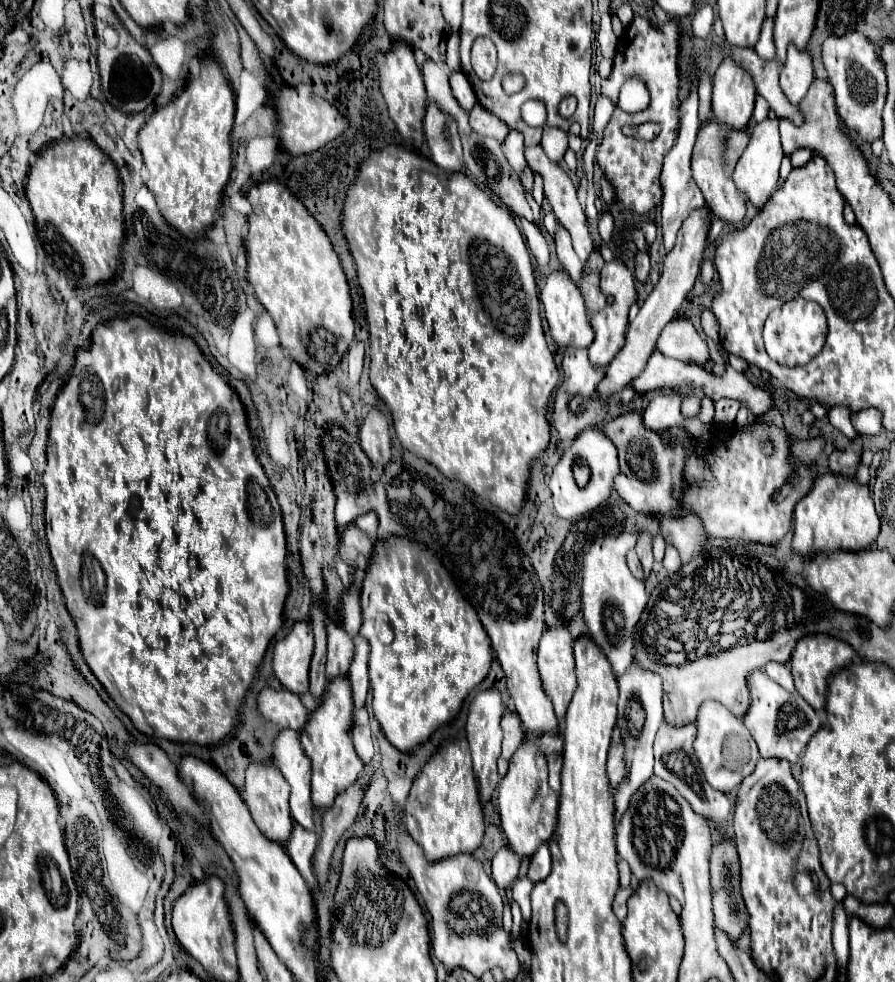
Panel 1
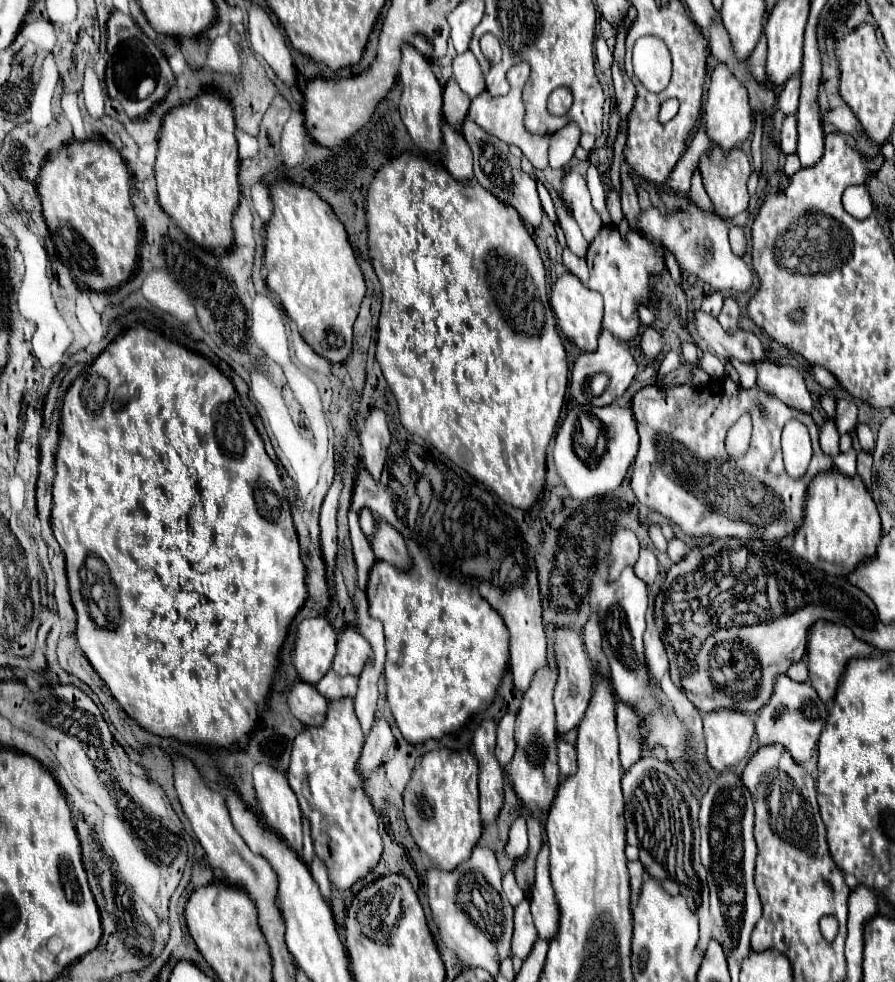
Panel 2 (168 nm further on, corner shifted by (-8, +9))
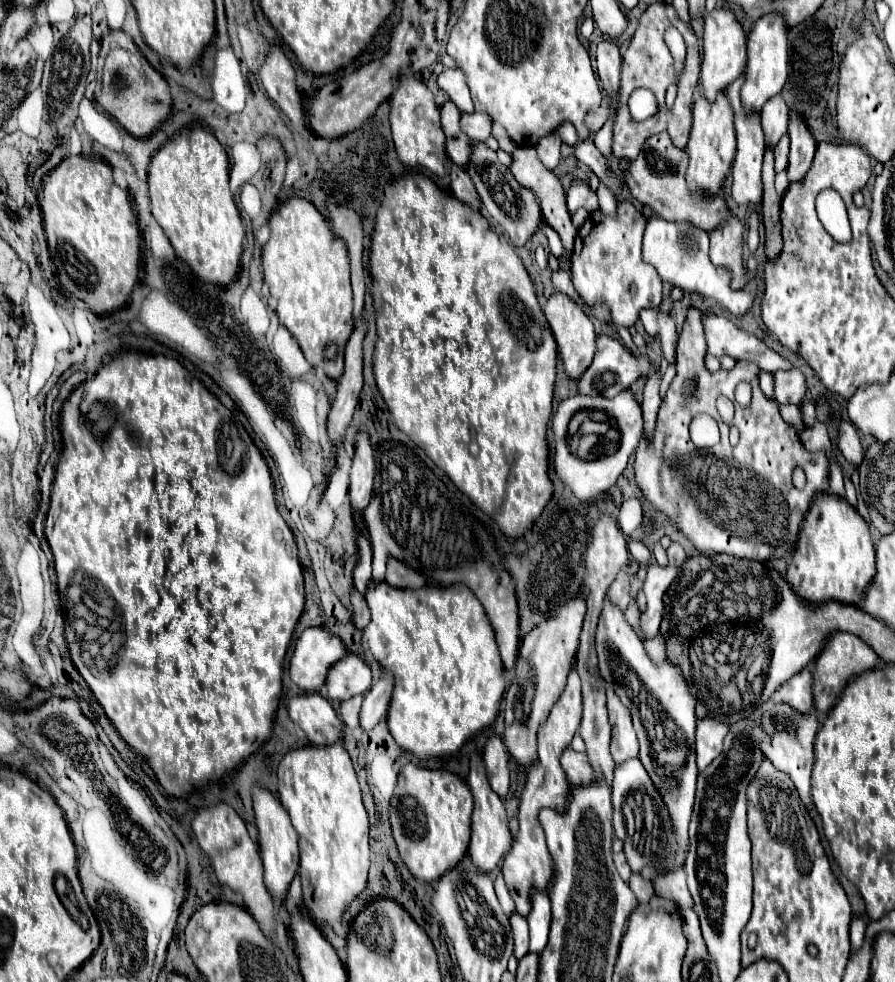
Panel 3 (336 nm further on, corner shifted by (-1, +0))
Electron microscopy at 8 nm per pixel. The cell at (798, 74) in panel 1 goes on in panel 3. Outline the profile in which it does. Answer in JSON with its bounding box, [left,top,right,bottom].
[760,95,788,147]

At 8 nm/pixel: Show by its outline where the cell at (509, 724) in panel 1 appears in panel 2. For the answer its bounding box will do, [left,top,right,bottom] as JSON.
[495,714,515,768]

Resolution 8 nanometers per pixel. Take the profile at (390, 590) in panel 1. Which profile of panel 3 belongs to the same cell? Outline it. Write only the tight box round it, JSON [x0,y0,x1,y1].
[362,581,506,757]

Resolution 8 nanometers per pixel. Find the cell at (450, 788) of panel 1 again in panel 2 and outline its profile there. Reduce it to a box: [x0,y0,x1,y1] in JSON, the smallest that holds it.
[403,750,481,870]

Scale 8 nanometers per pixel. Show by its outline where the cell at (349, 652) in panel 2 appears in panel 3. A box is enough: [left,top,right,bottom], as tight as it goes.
[326,653,372,701]

